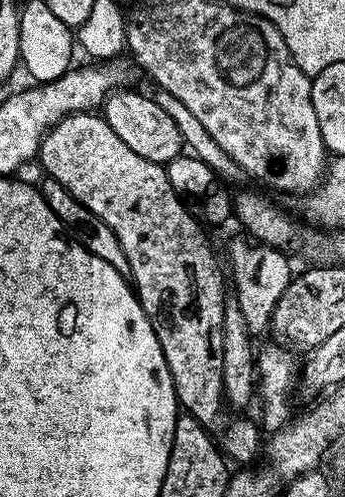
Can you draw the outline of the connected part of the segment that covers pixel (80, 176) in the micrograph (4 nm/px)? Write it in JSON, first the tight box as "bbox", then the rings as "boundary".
{"bbox":[40,112,263,464],"boundary":[[[97,112],[72,114],[52,126],[41,142],[40,162],[48,177],[59,180],[59,184],[63,184],[63,188],[79,200],[79,204],[91,208],[91,212],[95,212],[95,216],[99,216],[99,220],[115,232],[119,244],[123,244],[123,254],[127,256],[129,265],[128,277],[141,301],[143,312],[147,312],[151,320],[151,328],[155,328],[159,348],[163,348],[178,407],[199,420],[199,424],[215,436],[226,459],[233,461],[234,458],[241,462],[237,464],[256,463],[253,461],[263,450],[262,431],[256,421],[253,423],[249,418],[241,418],[245,416],[233,416],[237,418],[229,422],[230,411],[223,392],[223,308],[227,297],[227,278],[225,274],[221,275],[221,266],[201,231],[202,223],[197,223],[189,215],[185,207],[188,205],[165,175],[165,166],[160,162],[143,160],[143,156],[131,152],[131,148],[127,148],[127,144],[111,132],[111,124],[107,124]]]}

